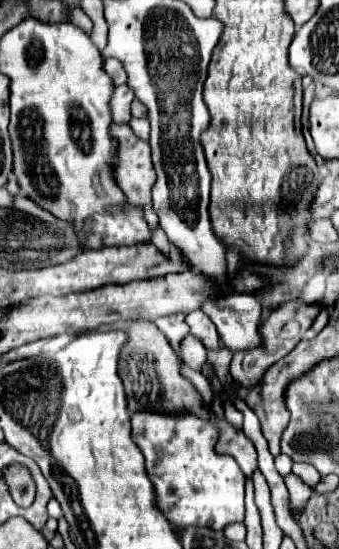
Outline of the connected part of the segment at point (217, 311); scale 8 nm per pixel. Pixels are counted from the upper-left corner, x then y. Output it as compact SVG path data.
M230 294L228 298L206 302L202 312L214 322L224 348L230 352L244 352L262 346L262 306L252 294Z

